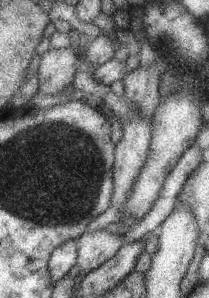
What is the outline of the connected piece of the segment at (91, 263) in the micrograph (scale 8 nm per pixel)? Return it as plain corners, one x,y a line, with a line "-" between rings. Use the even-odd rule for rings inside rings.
105,229
84,233
78,241
78,265
83,274
103,266
103,262
115,256
117,249
124,243
119,234
110,233

